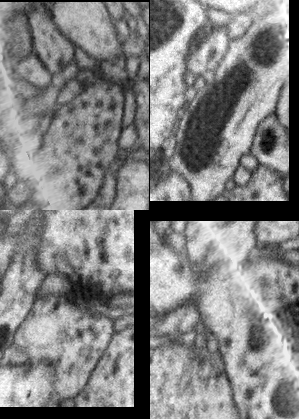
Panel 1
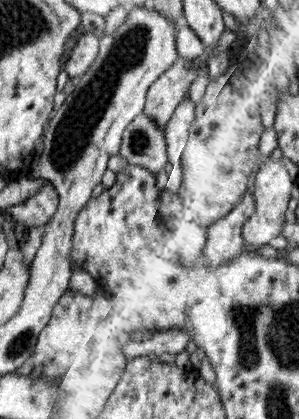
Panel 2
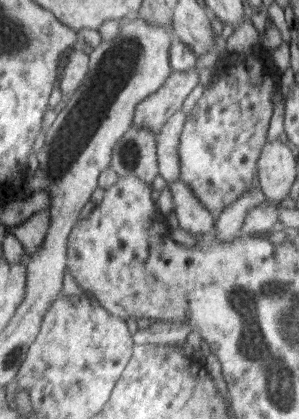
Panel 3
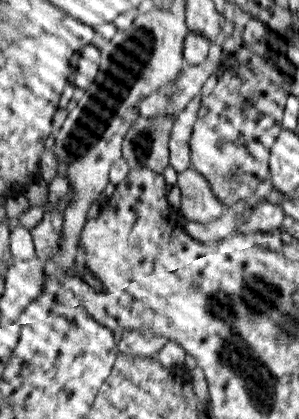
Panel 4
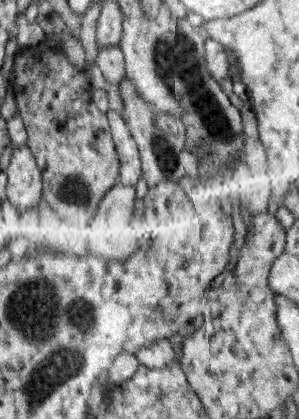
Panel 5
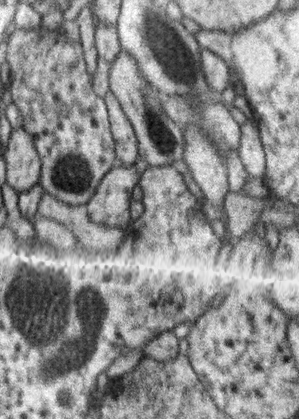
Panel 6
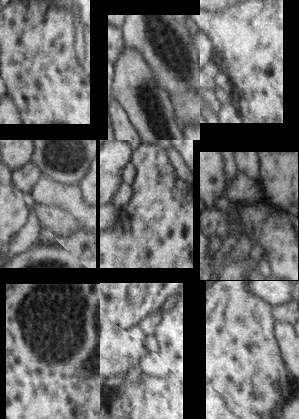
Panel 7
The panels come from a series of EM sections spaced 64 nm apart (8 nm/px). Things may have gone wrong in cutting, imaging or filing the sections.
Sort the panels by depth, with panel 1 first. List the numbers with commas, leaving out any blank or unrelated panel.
1, 2, 3, 4, 5, 6, 7

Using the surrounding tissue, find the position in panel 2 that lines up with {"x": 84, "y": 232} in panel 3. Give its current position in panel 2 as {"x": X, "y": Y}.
{"x": 91, "y": 217}

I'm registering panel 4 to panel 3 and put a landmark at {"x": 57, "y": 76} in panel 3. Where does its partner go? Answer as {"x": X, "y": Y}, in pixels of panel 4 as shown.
{"x": 71, "y": 70}

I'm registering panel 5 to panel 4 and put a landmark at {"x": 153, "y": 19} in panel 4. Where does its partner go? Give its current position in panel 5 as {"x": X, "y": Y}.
{"x": 154, "y": 38}

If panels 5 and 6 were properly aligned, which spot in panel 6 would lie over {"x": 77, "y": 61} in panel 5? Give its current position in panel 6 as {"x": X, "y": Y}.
{"x": 73, "y": 47}

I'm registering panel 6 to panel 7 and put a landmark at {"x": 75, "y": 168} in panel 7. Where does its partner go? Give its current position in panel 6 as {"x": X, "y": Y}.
{"x": 84, "y": 189}

